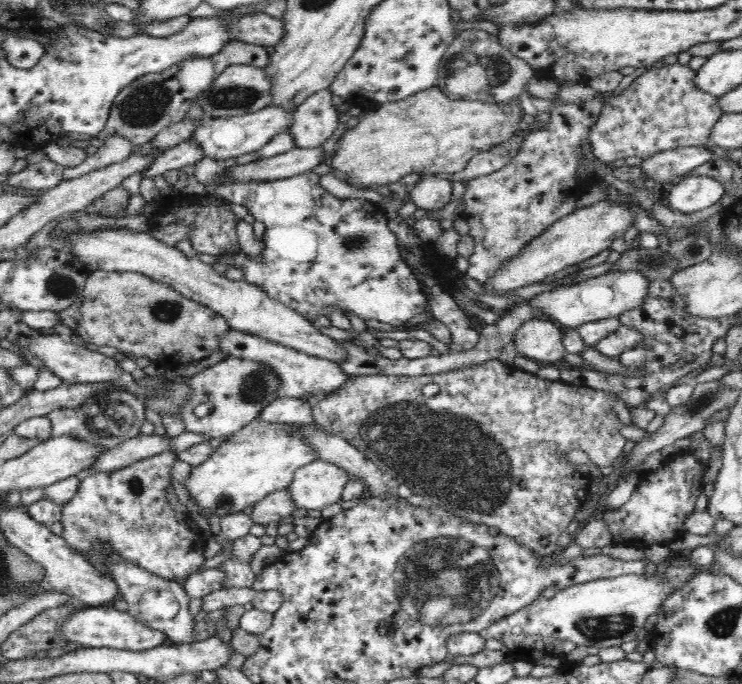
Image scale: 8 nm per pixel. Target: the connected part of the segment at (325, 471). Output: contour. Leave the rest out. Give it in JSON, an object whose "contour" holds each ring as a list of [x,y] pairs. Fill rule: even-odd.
{"contour":[[[318,459],[295,471],[287,489],[295,508],[321,511],[339,502],[350,478],[347,470]]]}

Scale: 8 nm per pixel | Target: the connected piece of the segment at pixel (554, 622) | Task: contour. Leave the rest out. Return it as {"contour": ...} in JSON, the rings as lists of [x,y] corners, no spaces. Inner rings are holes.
{"contour":[[[681,557],[668,562],[664,572],[668,578],[666,583],[660,582],[655,574],[646,579],[644,572],[563,588],[551,598],[533,600],[531,605],[497,620],[479,634],[486,641],[496,639],[503,642],[508,660],[524,660],[533,664],[536,660],[552,656],[554,646],[564,640],[570,640],[578,647],[594,646],[599,650],[620,647],[625,642],[636,640],[639,632],[644,631],[646,618],[657,614],[662,603],[699,570],[689,558]],[[671,585],[676,588],[674,591],[670,591]]]}

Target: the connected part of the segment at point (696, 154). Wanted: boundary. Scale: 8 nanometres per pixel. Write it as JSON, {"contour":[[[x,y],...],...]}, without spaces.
{"contour":[[[705,146],[676,148],[644,158],[640,167],[656,183],[666,183],[677,176],[683,177],[690,170],[712,160],[712,157],[713,153],[709,152]]]}

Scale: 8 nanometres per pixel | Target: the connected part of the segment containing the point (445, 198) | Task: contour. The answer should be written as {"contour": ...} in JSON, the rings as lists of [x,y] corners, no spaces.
{"contour":[[[426,176],[414,186],[414,190],[409,193],[409,200],[412,200],[417,208],[425,211],[435,211],[444,208],[450,203],[452,196],[452,181],[442,176]]]}

